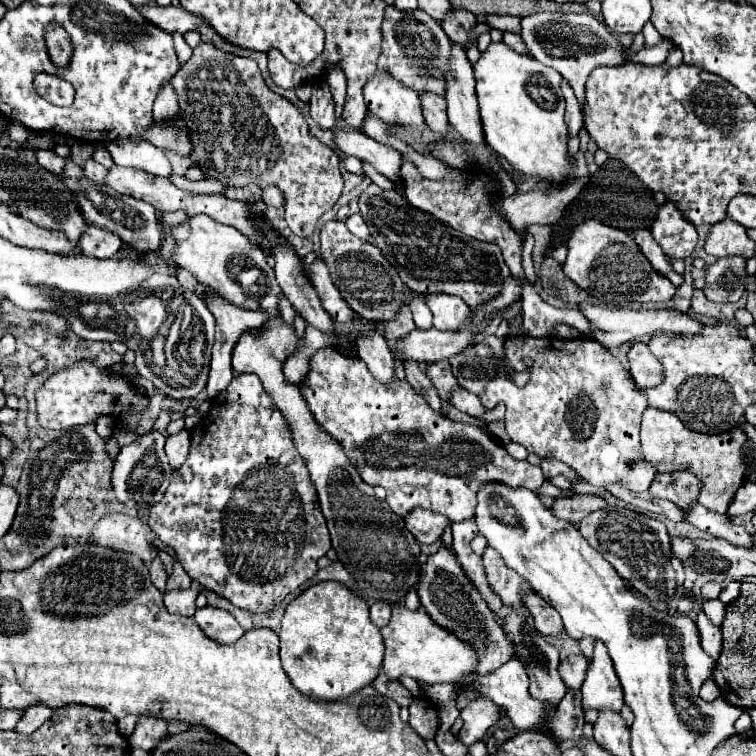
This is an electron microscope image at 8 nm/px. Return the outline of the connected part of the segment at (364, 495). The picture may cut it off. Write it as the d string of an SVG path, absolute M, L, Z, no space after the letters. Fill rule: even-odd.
M268 318L260 328L244 330L240 340L234 346L232 352L232 364L238 374L250 372L256 374L264 386L264 390L270 394L272 402L278 406L282 416L286 418L294 446L298 454L302 454L306 468L310 472L312 484L318 492L318 502L322 508L322 514L328 522L328 530L332 536L332 548L338 554L338 560L346 564L344 568L350 572L350 576L356 580L358 590L364 594L370 594L374 600L388 602L390 606L404 606L406 594L416 586L418 574L420 574L420 542L412 536L412 532L404 526L404 520L390 510L386 502L380 502L374 496L374 490L360 478L358 470L346 456L342 444L332 438L316 420L314 414L308 408L306 398L302 396L302 390L298 390L298 384L290 384L282 372L282 366L286 358L296 350L298 338L292 326L288 326L282 318ZM368 546L394 546L390 554L370 554Z

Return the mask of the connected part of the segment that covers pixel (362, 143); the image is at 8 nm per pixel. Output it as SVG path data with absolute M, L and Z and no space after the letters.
M336 124L336 144L342 152L348 156L358 156L364 162L372 164L380 174L388 176L394 184L402 186L402 154L390 146L384 146L376 140L372 140L366 134L360 134L358 130L346 130Z

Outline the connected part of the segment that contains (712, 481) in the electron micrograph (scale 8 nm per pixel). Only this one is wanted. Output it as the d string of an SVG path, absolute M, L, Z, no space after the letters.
M648 408L642 416L642 460L654 466L658 472L674 472L674 470L690 470L698 474L704 482L704 490L700 494L700 504L716 514L726 514L728 504L734 498L734 492L742 484L744 464L740 460L742 446L746 442L746 434L740 428L730 430L728 434L718 436L702 436L688 430L676 414L662 412L658 408Z

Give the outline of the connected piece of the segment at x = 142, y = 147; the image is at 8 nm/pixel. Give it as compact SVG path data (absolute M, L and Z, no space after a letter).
M110 142L106 148L118 166L144 170L154 176L170 176L172 172L164 152L150 142L138 142L138 146L130 146L130 142Z

